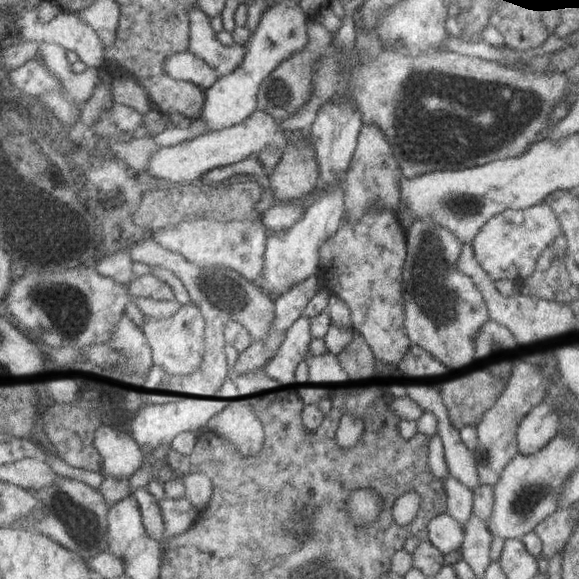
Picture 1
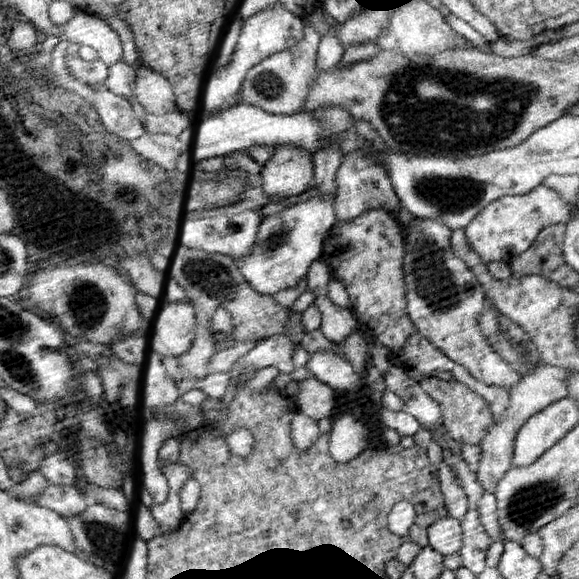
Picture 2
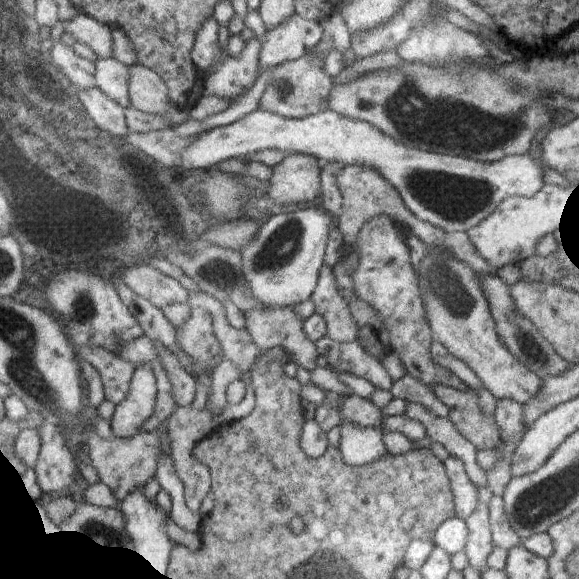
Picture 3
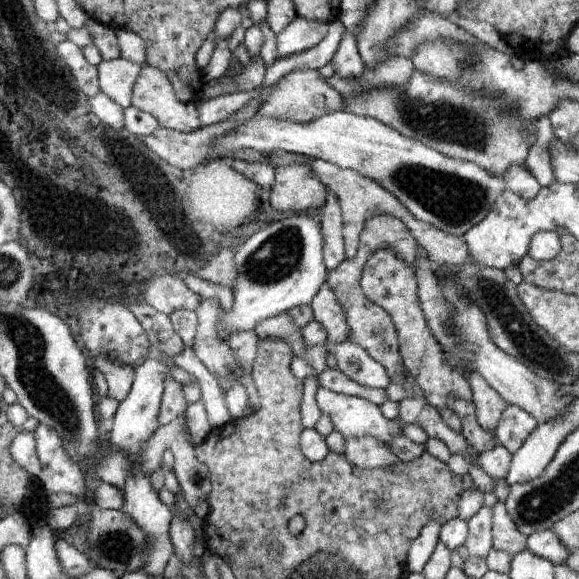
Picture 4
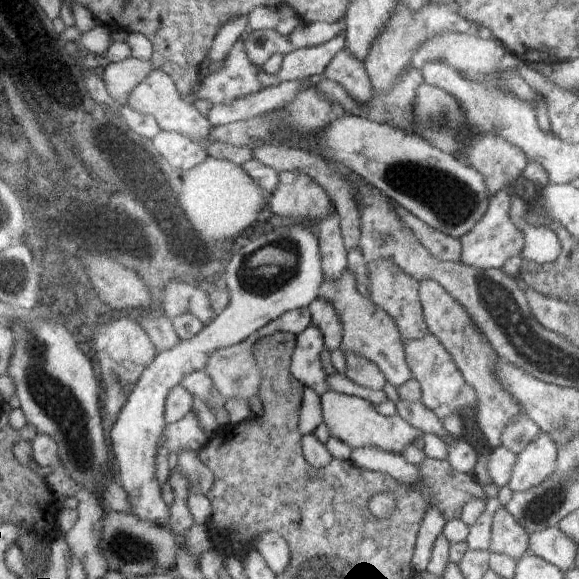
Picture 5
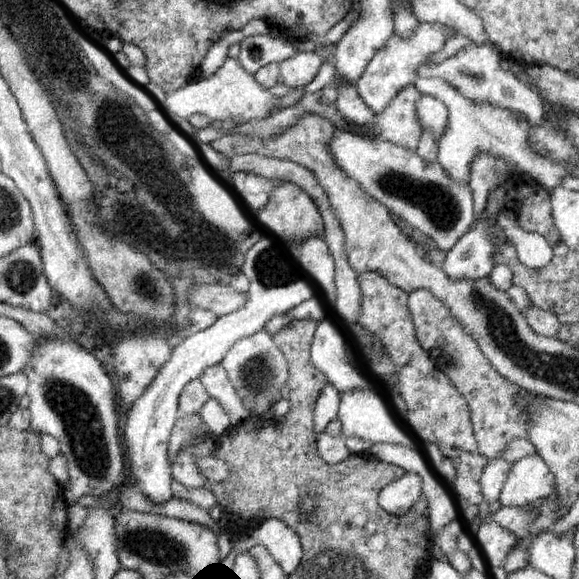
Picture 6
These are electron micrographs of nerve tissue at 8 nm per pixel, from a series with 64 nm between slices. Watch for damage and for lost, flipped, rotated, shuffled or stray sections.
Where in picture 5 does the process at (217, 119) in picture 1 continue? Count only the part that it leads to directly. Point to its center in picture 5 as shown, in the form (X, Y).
(306, 35)

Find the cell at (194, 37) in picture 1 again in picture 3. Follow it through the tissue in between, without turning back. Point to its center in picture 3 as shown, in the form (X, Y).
(235, 75)

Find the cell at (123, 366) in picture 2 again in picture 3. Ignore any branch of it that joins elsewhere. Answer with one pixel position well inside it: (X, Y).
(165, 406)

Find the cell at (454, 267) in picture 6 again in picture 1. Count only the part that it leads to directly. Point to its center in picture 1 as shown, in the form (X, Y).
(508, 247)

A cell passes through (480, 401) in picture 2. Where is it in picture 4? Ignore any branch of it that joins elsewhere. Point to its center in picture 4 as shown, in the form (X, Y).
(482, 440)

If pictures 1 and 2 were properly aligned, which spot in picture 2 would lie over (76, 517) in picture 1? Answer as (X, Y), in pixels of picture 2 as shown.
(94, 533)

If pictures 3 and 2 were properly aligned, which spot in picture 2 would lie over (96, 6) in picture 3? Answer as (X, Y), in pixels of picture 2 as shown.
(109, 9)

